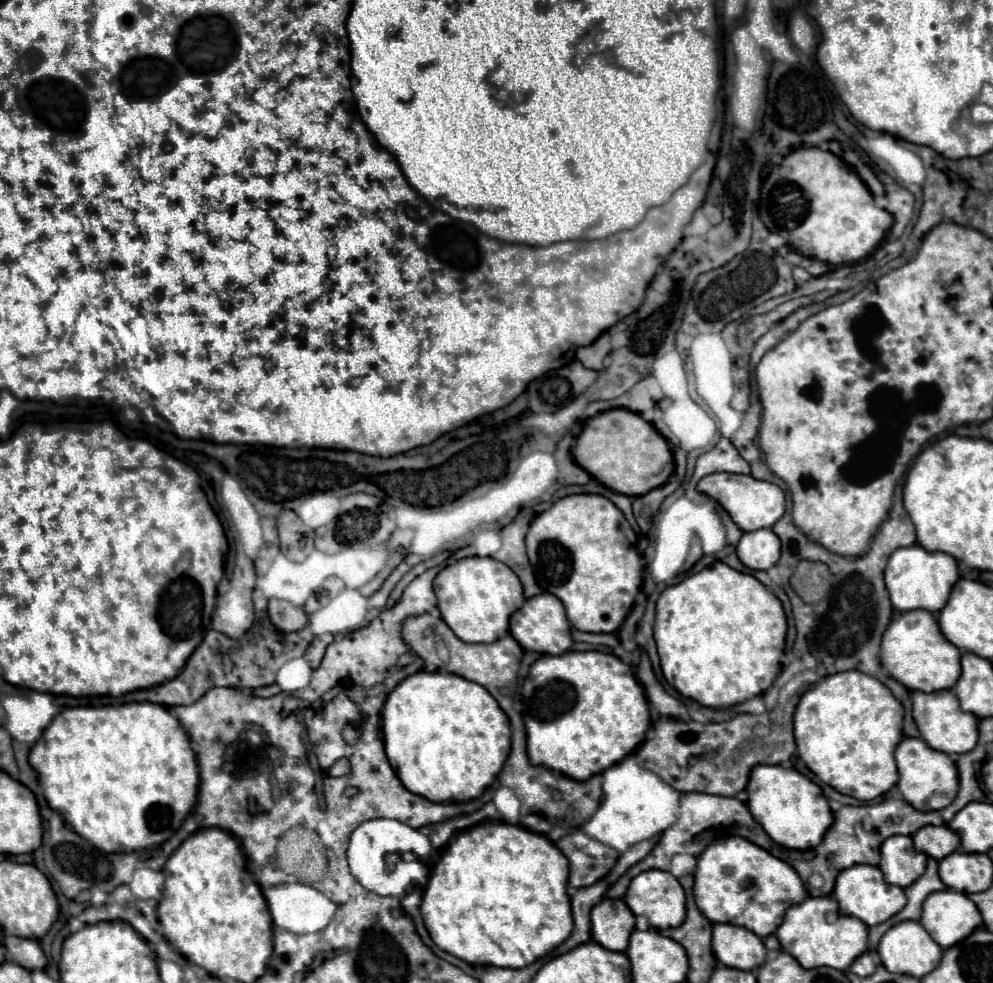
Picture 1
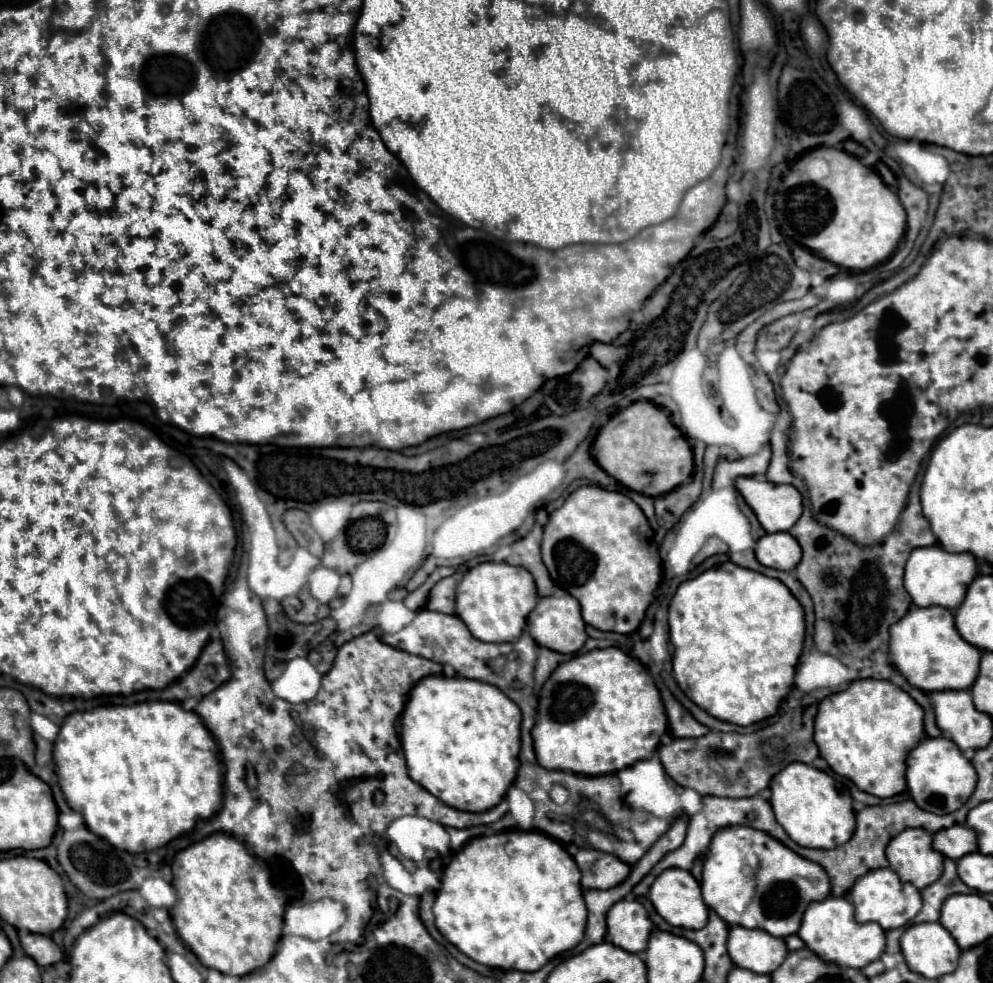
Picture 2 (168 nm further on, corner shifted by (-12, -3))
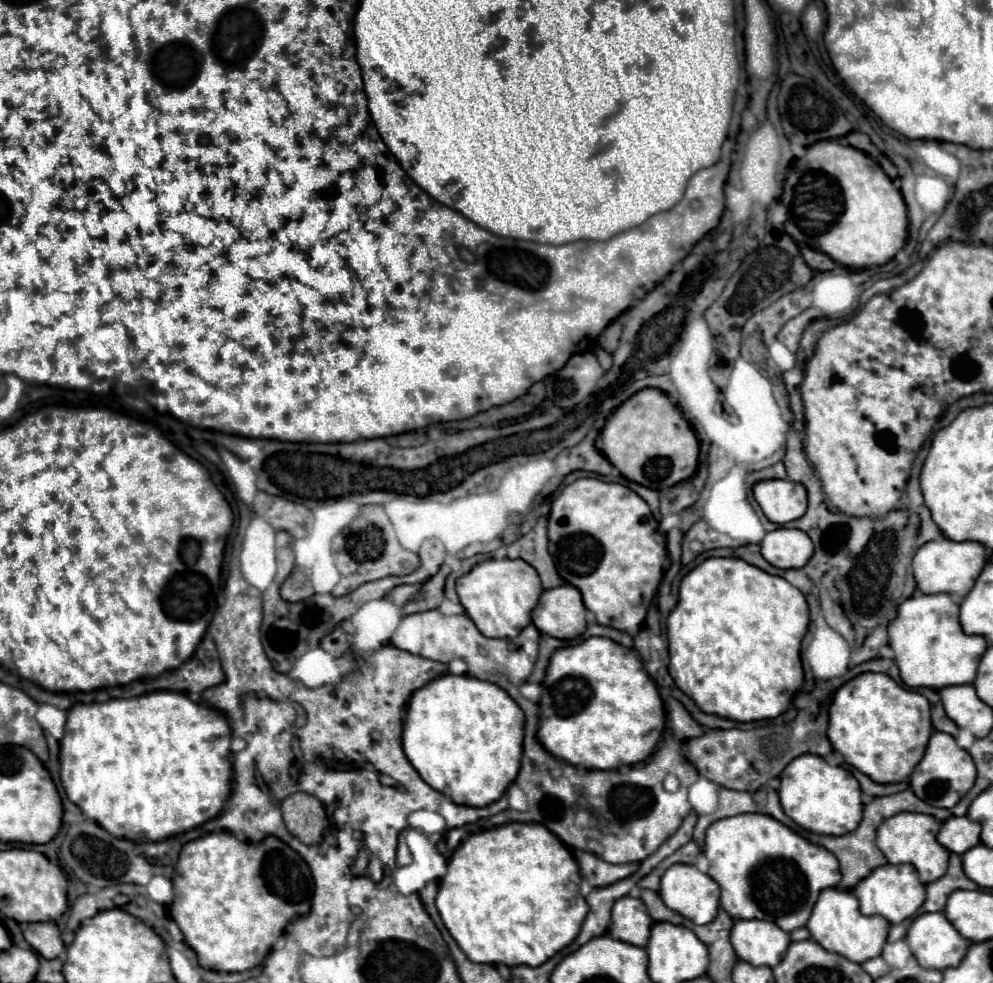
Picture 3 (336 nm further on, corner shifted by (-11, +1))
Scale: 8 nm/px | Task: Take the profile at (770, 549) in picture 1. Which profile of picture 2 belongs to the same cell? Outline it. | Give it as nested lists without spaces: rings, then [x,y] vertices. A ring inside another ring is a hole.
[[[789,532],[765,534],[755,546],[757,560],[775,570],[793,570],[801,560],[801,546]]]

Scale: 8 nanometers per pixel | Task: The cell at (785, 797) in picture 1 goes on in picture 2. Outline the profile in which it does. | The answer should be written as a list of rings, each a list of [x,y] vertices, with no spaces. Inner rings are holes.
[[[791,762],[779,774],[775,774],[769,790],[769,802],[777,822],[799,846],[829,850],[851,838],[855,830],[855,812],[851,806],[853,800],[849,794],[841,794],[837,790],[835,780],[829,774],[801,762]]]

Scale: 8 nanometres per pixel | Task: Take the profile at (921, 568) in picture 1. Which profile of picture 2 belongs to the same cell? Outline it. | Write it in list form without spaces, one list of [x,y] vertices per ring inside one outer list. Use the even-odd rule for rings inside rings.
[[[927,546],[927,548],[915,548],[905,564],[905,590],[911,594],[911,600],[919,608],[927,606],[943,606],[943,608],[957,608],[967,592],[967,584],[973,582],[977,576],[977,560],[975,556],[961,552],[951,554],[945,552],[941,546]]]

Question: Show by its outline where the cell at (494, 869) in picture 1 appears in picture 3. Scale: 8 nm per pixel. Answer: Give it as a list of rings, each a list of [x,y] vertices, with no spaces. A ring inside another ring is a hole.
[[[510,822],[492,830],[468,836],[452,854],[448,872],[440,882],[436,908],[444,926],[458,942],[460,950],[478,964],[506,964],[506,966],[540,966],[558,950],[576,940],[582,922],[588,914],[588,904],[578,892],[582,877],[572,852],[558,840],[556,834],[542,824]],[[568,884],[574,884],[570,890]]]

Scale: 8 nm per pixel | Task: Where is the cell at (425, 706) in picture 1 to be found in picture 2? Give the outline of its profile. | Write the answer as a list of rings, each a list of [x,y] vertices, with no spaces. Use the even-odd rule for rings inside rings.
[[[427,676],[415,684],[401,714],[401,744],[407,758],[409,776],[451,808],[483,812],[497,806],[513,784],[519,768],[521,710],[497,686],[469,678]]]

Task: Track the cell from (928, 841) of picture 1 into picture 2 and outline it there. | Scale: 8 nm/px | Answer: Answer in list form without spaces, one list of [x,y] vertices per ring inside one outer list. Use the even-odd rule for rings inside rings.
[[[955,824],[947,830],[939,830],[933,836],[933,846],[945,858],[959,860],[969,852],[977,852],[977,838],[975,832],[963,824]]]

